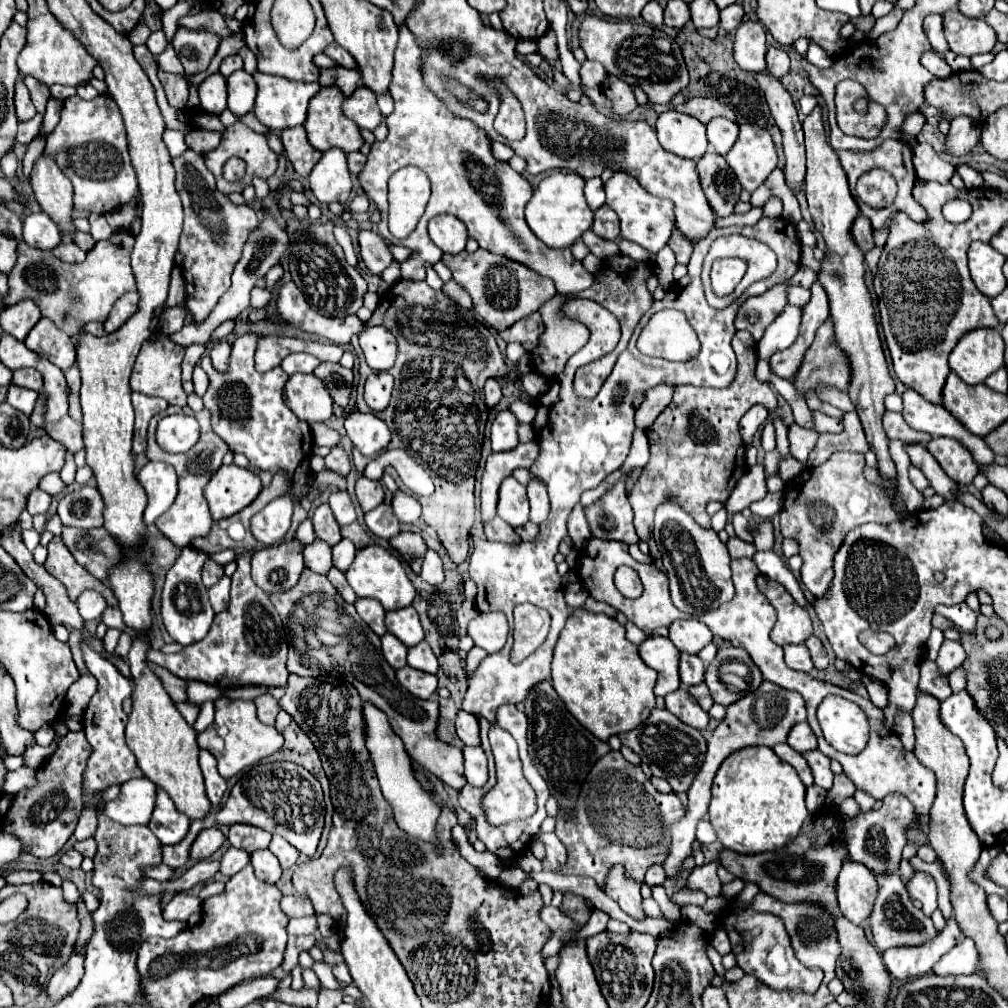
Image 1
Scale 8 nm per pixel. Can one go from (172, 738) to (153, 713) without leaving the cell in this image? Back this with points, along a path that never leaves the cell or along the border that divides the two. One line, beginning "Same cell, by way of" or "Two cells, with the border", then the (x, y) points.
Same cell, by way of (161, 726)

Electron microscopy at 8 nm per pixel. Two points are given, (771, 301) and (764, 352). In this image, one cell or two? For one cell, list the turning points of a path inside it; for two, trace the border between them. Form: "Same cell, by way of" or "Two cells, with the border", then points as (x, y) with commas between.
Two cells, with the border (757, 343), (764, 336), (766, 328), (776, 320), (787, 303)

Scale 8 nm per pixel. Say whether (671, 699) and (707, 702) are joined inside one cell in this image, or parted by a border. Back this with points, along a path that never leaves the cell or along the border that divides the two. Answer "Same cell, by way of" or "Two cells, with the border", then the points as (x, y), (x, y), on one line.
Two cells, with the border (687, 687), (688, 692), (696, 699), (696, 702), (698, 702), (699, 706), (701, 706), (701, 708), (703, 708), (708, 713)

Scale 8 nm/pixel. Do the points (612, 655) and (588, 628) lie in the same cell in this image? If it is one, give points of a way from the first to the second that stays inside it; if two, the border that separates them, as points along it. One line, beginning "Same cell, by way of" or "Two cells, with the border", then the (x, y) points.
Same cell, by way of (601, 639)

